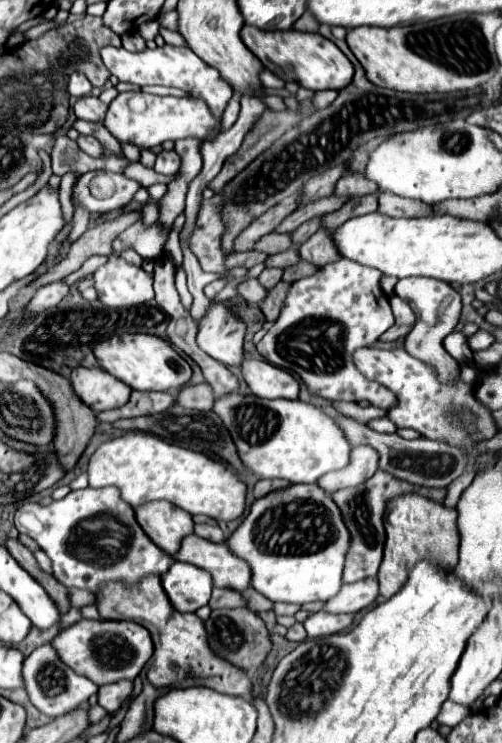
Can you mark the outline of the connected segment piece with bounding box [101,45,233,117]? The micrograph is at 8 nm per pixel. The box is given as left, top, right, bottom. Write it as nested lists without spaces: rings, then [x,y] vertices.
[[[163,45],[157,49],[145,49],[141,53],[131,53],[123,47],[103,47],[101,49],[101,59],[107,65],[107,69],[119,79],[119,81],[129,81],[135,83],[139,87],[160,85],[165,87],[174,87],[183,89],[185,93],[189,93],[191,97],[197,97],[201,101],[207,103],[207,107],[211,109],[213,117],[221,117],[233,91],[231,87],[219,79],[221,75],[217,73],[217,69],[205,65],[205,61],[201,61],[195,53],[187,51],[187,47],[175,47],[175,45]]]

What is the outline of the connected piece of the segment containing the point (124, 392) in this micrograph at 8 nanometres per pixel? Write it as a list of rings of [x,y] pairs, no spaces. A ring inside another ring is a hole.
[[[77,367],[71,373],[71,387],[77,397],[95,413],[117,409],[129,401],[131,387],[115,379],[101,367]]]

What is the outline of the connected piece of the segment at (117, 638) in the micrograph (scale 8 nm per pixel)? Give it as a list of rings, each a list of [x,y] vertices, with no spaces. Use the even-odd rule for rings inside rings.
[[[81,619],[59,631],[51,639],[51,645],[67,667],[71,667],[77,675],[91,679],[99,687],[115,683],[117,679],[135,679],[153,655],[151,635],[145,631],[145,627],[133,621]]]

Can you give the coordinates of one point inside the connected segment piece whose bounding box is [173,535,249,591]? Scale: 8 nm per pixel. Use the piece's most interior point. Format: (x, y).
(227, 571)

